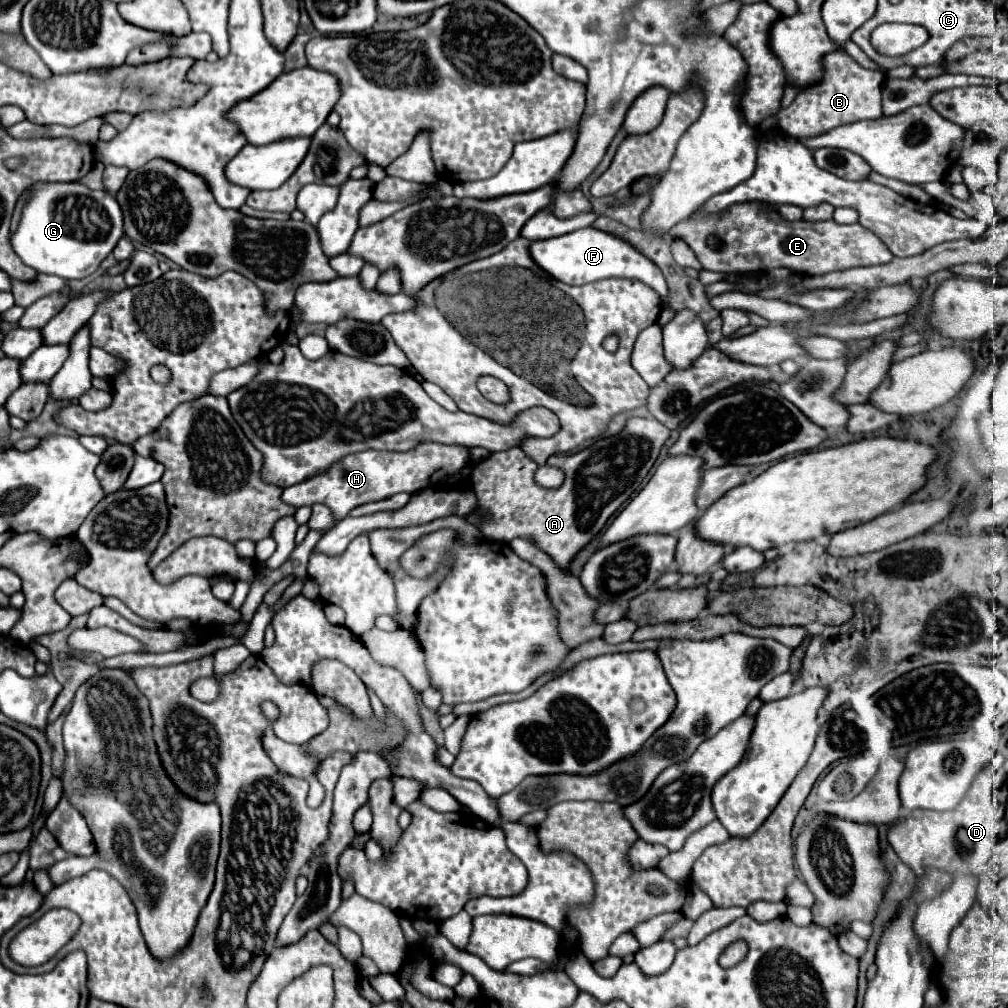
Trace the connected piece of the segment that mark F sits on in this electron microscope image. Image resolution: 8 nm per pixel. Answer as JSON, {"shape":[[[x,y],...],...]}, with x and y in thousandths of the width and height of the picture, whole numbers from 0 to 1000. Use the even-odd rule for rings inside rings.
{"shape":[[[582,225],[582,227],[572,227],[564,233],[557,233],[557,235],[547,235],[543,239],[529,239],[525,245],[527,257],[541,269],[545,271],[549,277],[563,281],[563,283],[582,283],[588,279],[596,279],[596,277],[632,277],[642,281],[644,285],[648,285],[658,301],[662,303],[662,281],[660,275],[654,267],[650,267],[650,263],[638,255],[636,251],[632,251],[622,239],[598,231],[594,227]]]}

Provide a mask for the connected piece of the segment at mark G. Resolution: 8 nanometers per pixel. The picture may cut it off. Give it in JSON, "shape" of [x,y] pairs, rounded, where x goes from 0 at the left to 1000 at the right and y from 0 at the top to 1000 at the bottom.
{"shape":[[[37,180],[27,186],[19,223],[11,231],[11,245],[25,263],[68,279],[90,273],[120,235],[122,211],[106,189],[92,189],[80,182]]]}

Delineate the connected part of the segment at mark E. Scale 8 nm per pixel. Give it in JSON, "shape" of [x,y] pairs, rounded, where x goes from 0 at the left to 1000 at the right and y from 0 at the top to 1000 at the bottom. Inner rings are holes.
{"shape":[[[735,201],[721,209],[705,215],[691,215],[689,211],[678,221],[670,223],[666,233],[678,237],[691,253],[697,267],[713,271],[757,271],[769,265],[789,265],[797,273],[818,273],[824,269],[836,269],[844,265],[876,263],[886,257],[880,243],[864,229],[846,223],[832,223],[828,219],[820,221],[801,221],[801,219],[779,219],[767,205],[757,209],[755,201]],[[713,233],[717,245],[713,249],[701,245],[701,235]]]}

